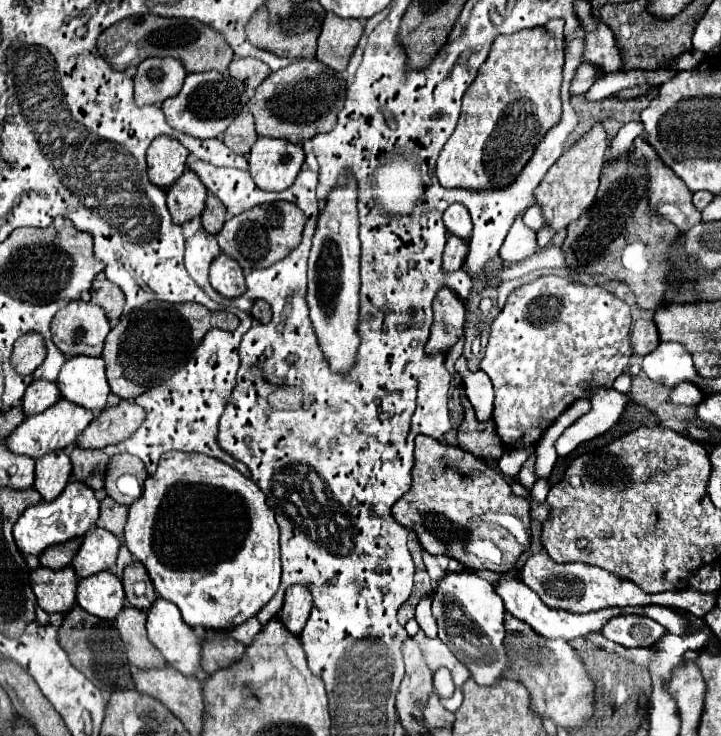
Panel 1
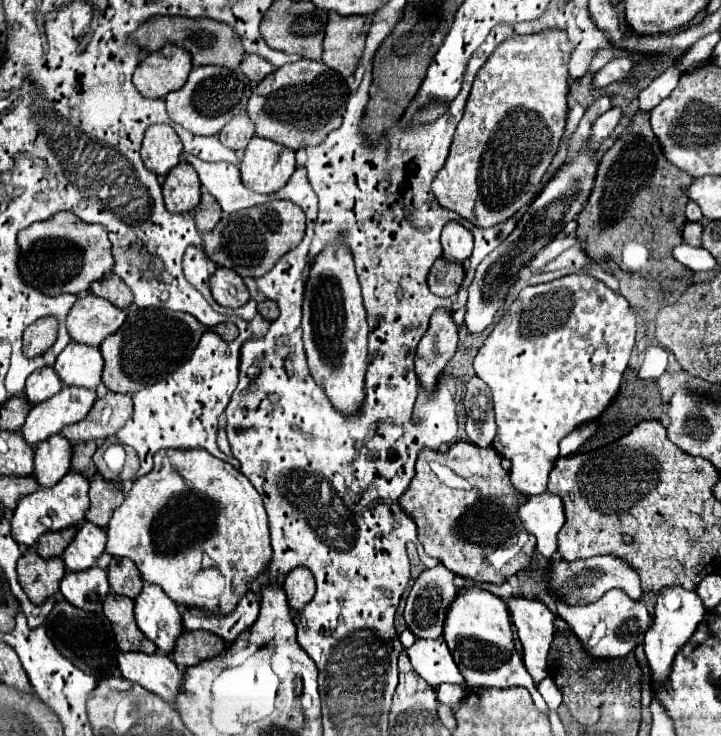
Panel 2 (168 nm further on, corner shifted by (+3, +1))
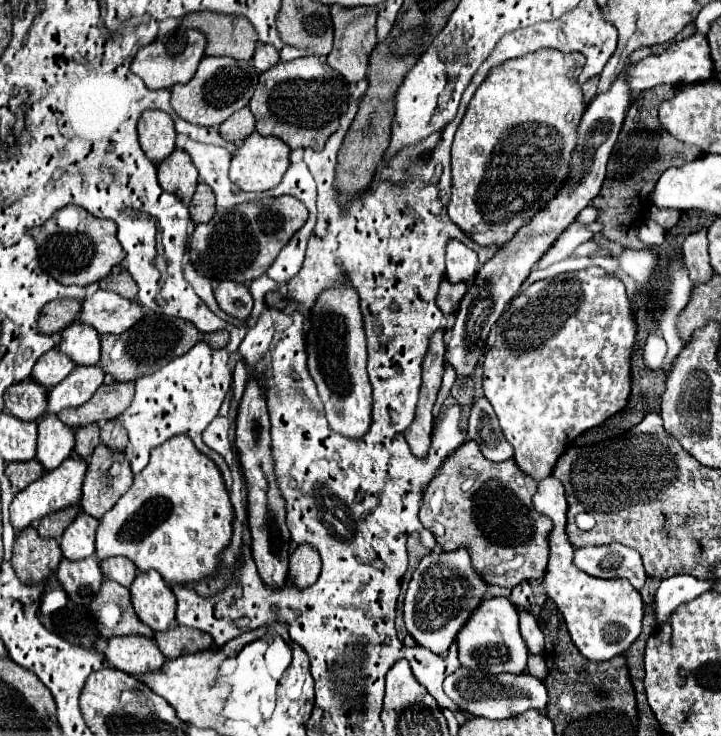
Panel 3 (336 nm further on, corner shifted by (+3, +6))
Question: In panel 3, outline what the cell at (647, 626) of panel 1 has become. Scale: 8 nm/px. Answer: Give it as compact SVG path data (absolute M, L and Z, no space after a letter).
M553 475L539 481L537 493L533 495L535 509L553 519L553 533L549 537L551 555L547 573L543 577L543 587L547 597L551 597L561 611L567 631L575 643L575 647L589 659L589 661L607 661L615 655L623 655L631 643L641 633L641 619L643 619L643 599L627 579L597 579L581 571L573 563L575 547L571 545L565 525L567 525L567 501L561 481Z

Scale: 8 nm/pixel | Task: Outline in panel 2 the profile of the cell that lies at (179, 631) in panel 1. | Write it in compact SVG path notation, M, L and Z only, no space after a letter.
M155 584L143 586L135 598L135 618L139 630L165 656L173 656L177 638L183 634L183 618L177 604Z

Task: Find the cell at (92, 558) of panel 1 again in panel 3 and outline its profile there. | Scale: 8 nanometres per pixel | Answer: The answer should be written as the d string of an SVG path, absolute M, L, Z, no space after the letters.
M79 513L75 521L63 531L59 547L67 559L85 559L95 553L95 531L99 521L87 513Z

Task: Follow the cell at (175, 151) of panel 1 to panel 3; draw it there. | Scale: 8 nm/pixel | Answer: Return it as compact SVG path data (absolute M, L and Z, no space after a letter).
M157 109L141 113L137 123L139 143L153 163L161 163L175 149L175 127L171 115Z

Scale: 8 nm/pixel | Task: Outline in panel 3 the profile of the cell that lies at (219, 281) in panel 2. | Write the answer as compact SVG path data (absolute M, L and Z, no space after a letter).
M219 281L215 285L215 299L219 307L235 319L245 321L251 315L253 297L245 285L237 285L233 281Z

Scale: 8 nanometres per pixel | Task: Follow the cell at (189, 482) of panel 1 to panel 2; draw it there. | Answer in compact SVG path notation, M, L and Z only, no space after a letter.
M201 448L159 450L153 470L133 482L123 504L115 510L107 526L109 540L105 552L131 558L143 580L161 586L175 604L227 616L249 592L249 584L269 570L273 556L269 536L269 522L261 496L237 468Z

